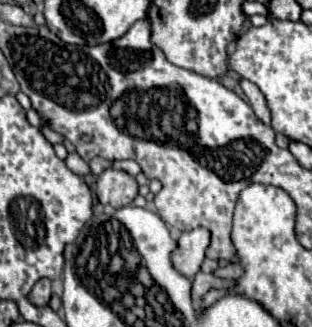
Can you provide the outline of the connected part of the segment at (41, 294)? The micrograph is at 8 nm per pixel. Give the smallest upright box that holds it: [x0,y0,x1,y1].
[30,278,52,306]

